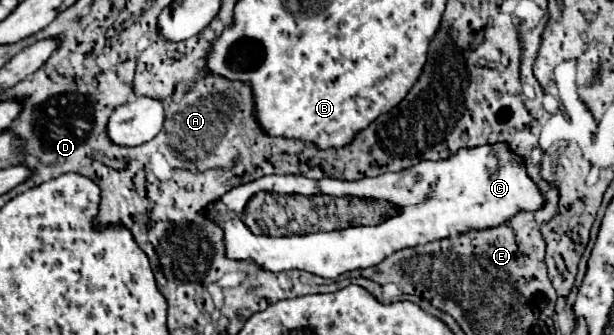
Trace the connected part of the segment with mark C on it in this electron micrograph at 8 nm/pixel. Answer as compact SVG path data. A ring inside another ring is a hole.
M496 143L496 145L478 145L472 149L458 149L452 157L440 159L440 161L420 161L408 169L396 171L396 173L382 173L376 177L364 177L360 181L338 181L338 179L308 179L300 175L266 175L262 179L256 179L252 183L240 185L232 191L228 191L222 199L218 199L210 207L210 217L224 229L224 241L226 241L226 255L230 259L252 259L260 263L268 271L288 271L288 269L302 269L310 271L318 277L336 279L338 275L344 275L354 269L366 269L374 267L380 261L384 261L388 255L416 245L426 245L436 239L450 237L450 233L466 233L466 231L484 231L498 227L506 221L510 221L516 213L522 211L536 211L544 207L544 197L538 189L538 185L528 177L526 163L522 157L514 155L514 151L508 147L508 143ZM260 191L278 191L278 193L298 193L298 195L338 195L338 197L368 197L368 199L386 199L398 205L400 213L386 219L384 223L376 227L348 227L340 231L330 233L312 233L312 235L292 235L292 237L264 237L254 235L244 221L240 221L240 213L244 213L244 201L252 197L252 193Z

